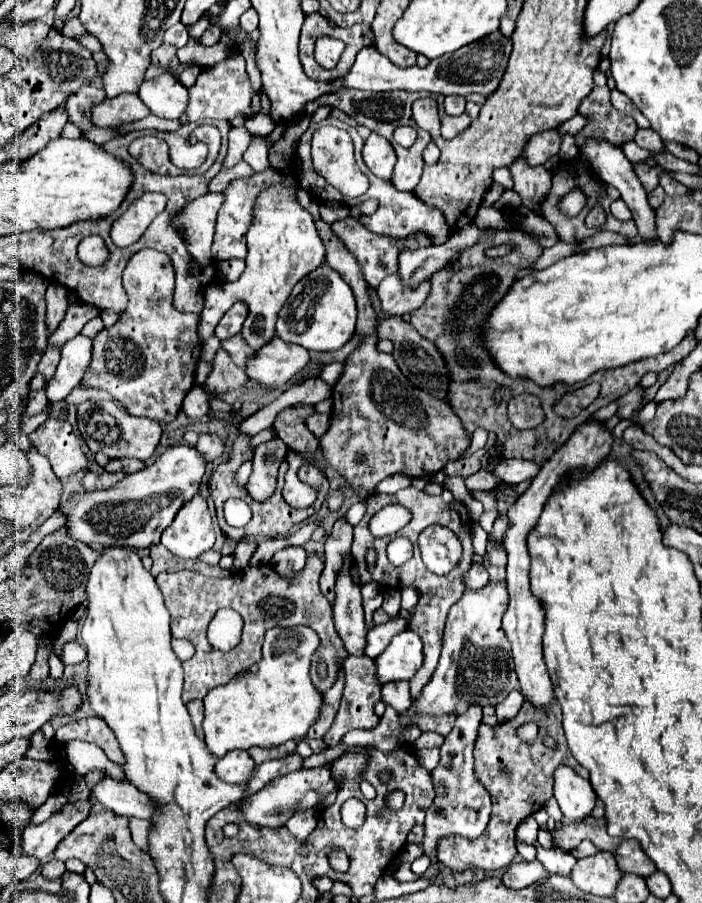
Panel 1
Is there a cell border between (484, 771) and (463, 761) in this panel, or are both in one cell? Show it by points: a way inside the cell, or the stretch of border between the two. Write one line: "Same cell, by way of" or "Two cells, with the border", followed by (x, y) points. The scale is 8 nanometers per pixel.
Two cells, with the border (441, 839), (451, 836), (469, 839), (479, 838), (487, 828), (491, 816), (491, 796), (474, 776), (473, 749), (475, 737), (478, 735), (481, 723)

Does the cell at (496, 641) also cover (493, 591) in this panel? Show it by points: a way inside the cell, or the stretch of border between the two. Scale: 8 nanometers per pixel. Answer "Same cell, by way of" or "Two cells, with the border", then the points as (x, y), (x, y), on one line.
Same cell, by way of (494, 639)

